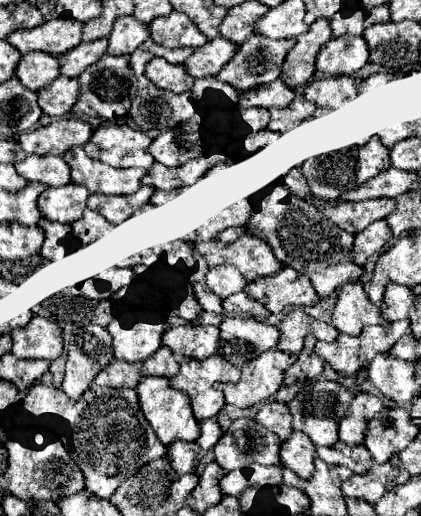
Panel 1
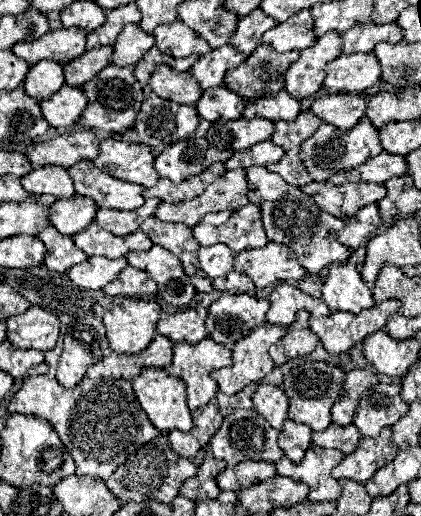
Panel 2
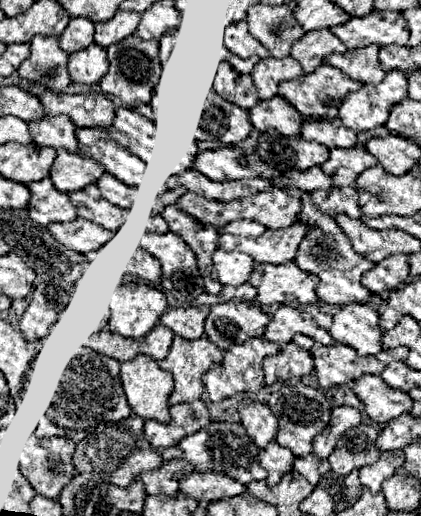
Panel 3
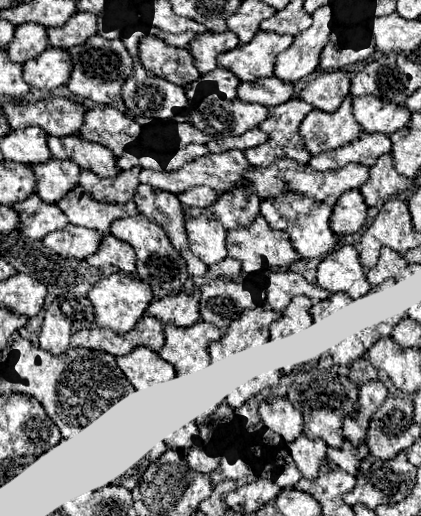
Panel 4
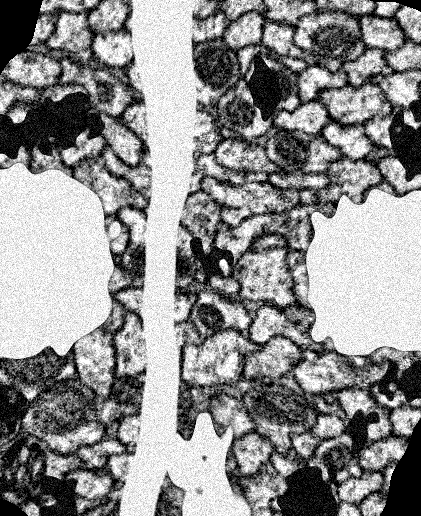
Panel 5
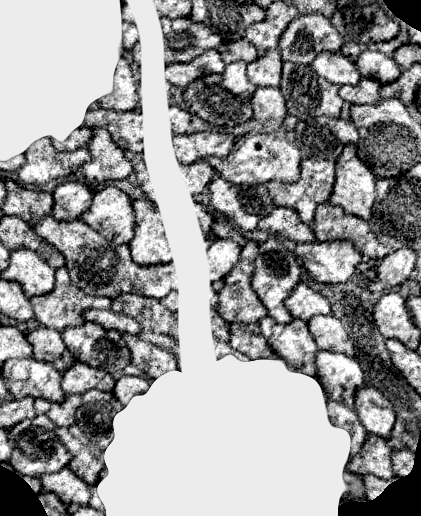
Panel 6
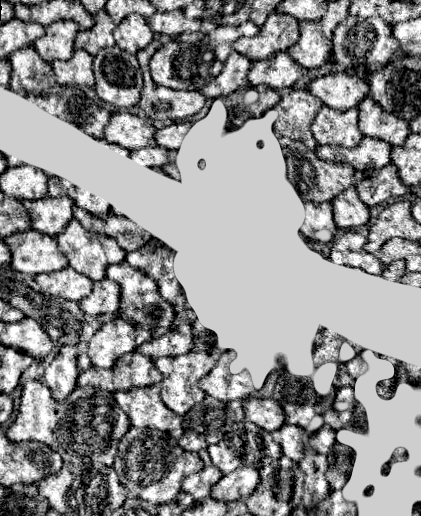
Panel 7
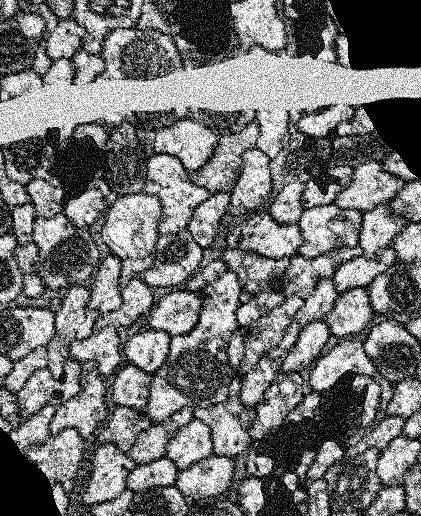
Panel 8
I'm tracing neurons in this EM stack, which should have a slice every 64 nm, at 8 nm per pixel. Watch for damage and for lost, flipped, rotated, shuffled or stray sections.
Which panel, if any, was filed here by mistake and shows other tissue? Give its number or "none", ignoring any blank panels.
none

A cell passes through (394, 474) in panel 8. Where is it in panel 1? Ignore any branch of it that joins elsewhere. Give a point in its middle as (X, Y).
(153, 0)

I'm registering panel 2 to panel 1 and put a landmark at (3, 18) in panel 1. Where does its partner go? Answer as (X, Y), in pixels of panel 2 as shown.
(8, 30)

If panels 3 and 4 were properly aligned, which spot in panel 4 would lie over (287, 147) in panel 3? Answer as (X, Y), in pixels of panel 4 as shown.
(224, 114)

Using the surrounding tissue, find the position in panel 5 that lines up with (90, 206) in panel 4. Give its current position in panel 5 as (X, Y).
(106, 189)

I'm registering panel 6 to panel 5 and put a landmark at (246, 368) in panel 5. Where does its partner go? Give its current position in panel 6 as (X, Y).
(232, 141)

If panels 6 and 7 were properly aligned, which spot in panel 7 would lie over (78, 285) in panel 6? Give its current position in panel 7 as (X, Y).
(295, 145)

